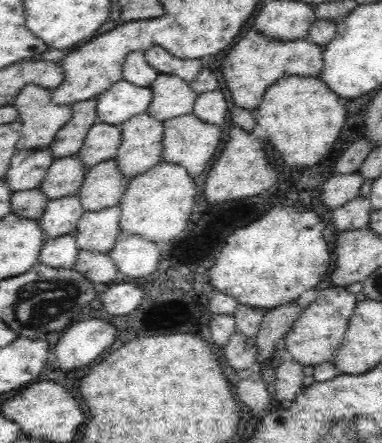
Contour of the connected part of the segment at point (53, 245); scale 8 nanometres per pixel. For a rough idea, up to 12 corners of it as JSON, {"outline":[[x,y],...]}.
{"outline":[[74,232],[47,238],[39,263],[73,267]]}

